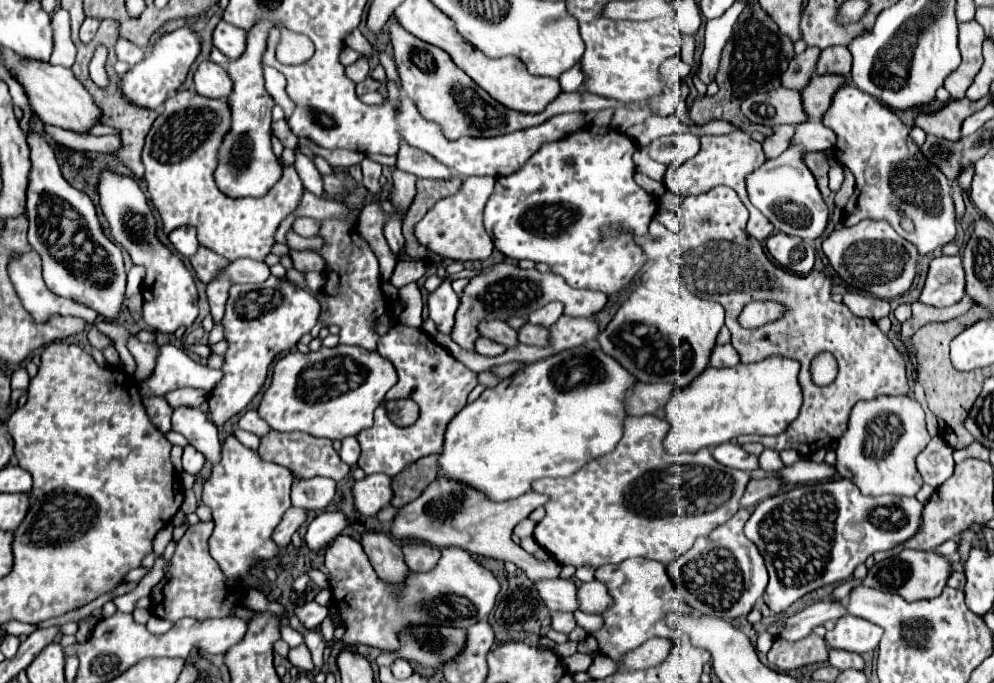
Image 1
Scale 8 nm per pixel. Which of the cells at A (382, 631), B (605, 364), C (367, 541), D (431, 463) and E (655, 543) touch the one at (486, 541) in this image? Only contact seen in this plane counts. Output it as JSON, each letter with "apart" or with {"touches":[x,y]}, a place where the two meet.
{"A":{"touches":[459,548]},"B":{"touches":[481,491]},"C":{"touches":[393,537]},"D":{"touches":[421,493]},"E":{"touches":[542,493]}}

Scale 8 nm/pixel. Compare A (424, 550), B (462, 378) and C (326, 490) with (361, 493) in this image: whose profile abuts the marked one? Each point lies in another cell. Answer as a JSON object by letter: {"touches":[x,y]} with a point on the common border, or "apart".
{"A":"apart","B":{"touches":[380,473]},"C":"apart"}

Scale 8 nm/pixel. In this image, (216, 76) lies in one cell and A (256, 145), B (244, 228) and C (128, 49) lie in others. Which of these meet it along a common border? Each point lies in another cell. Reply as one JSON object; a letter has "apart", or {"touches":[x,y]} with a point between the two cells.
{"A":{"touches":[231,82]},"B":{"touches":[208,96]},"C":"apart"}

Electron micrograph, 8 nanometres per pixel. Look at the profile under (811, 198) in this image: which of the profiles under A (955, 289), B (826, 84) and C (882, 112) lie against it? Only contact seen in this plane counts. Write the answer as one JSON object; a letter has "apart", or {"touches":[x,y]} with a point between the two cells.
{"A":"apart","B":{"touches":[815,120]},"C":{"touches":[833,132]}}

